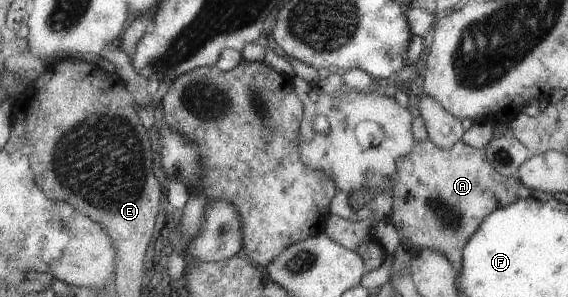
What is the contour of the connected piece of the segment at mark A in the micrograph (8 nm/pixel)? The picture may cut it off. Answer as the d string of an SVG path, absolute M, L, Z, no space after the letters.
M428 139L416 142L410 153L397 159L395 167L398 171L393 174L393 183L388 184L392 198L391 215L388 220L396 228L400 239L408 239L411 254L424 248L442 252L455 267L457 275L462 265L462 249L467 239L478 229L480 222L491 211L530 195L530 191L516 176L502 177L491 166L484 149L470 147L461 139L446 150L436 147Z

